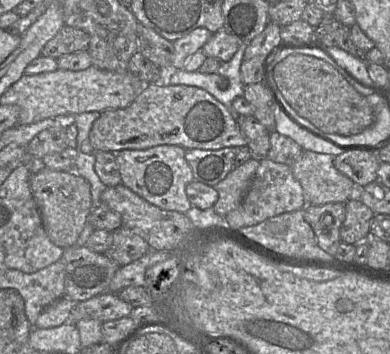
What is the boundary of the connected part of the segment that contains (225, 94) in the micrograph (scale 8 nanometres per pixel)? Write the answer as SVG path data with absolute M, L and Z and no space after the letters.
M241 45L231 60L222 63L219 69L211 74L204 74L199 71L188 72L184 69L177 70L170 77L170 85L187 85L202 88L222 104L230 107L232 102L236 98L242 97L244 93L245 85L241 78L241 64L243 62L245 50L246 45Z

